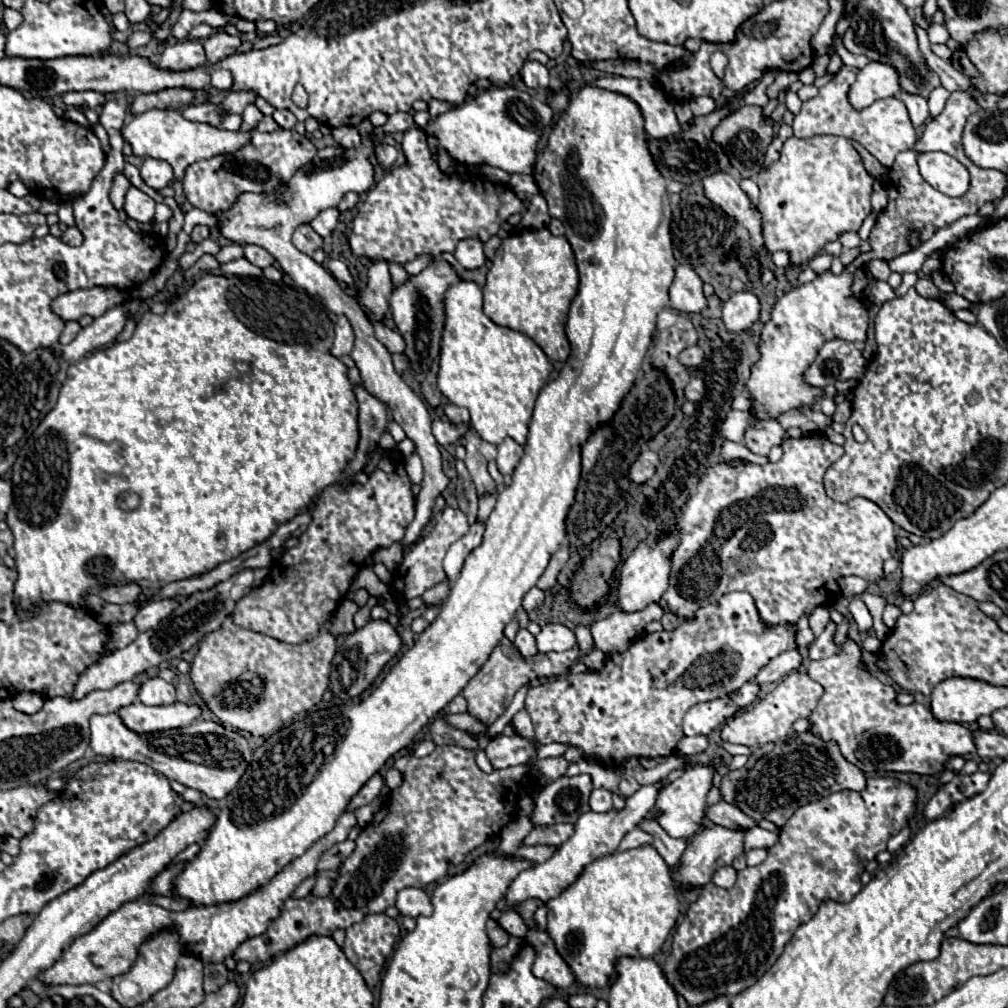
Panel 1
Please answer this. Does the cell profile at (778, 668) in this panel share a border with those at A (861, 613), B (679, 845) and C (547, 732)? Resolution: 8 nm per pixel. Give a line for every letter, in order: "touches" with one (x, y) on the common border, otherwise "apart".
A: apart
B: apart
C: touches (772, 659)

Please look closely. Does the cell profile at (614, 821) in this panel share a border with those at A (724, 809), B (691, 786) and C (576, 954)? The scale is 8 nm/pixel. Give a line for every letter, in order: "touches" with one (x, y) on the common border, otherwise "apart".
A: apart
B: touches (655, 800)
C: touches (579, 874)

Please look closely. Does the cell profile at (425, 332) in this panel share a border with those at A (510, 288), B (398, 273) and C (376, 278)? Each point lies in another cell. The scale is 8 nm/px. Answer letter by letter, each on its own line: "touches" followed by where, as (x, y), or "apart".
A: apart
B: touches (404, 282)
C: touches (388, 300)

